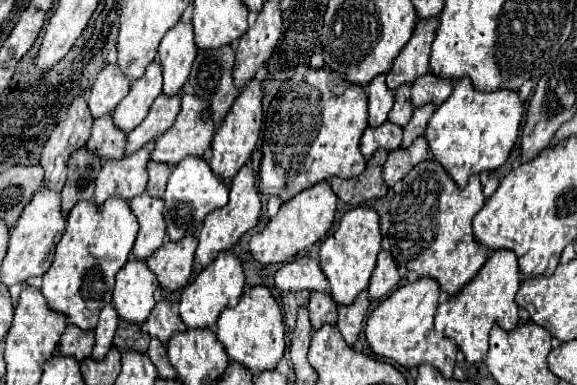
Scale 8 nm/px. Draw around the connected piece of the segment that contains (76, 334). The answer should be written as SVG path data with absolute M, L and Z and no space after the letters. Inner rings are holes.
M69 324L59 340L59 352L63 356L75 356L77 360L83 360L91 356L93 344L95 344L93 332L83 332L81 328L73 328Z

